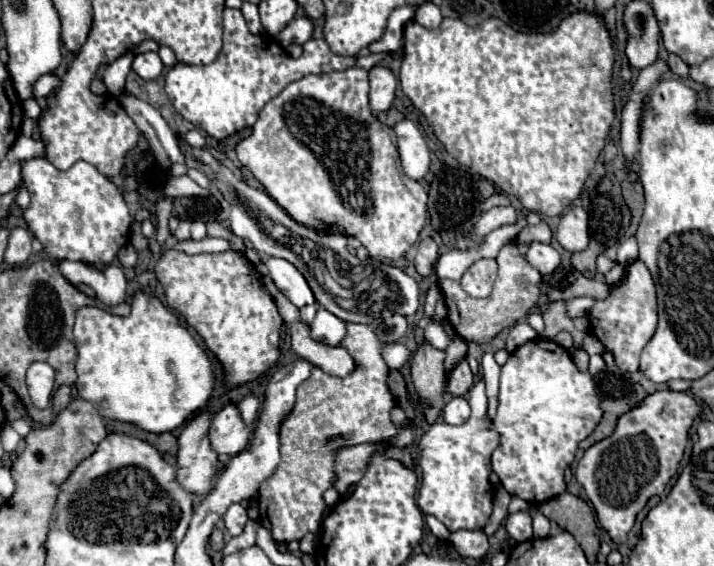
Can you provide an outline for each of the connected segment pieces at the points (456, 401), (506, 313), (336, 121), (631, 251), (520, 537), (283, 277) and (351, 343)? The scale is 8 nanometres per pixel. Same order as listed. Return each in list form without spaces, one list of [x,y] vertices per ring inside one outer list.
[[[452,397],[444,407],[444,421],[450,425],[462,425],[470,417],[470,405],[466,397]]]
[[[514,241],[506,243],[500,249],[496,261],[498,261],[498,277],[496,277],[492,293],[484,299],[476,299],[476,297],[470,297],[468,293],[464,293],[464,289],[458,281],[440,279],[440,289],[444,295],[446,309],[448,309],[448,319],[450,319],[452,327],[456,329],[456,333],[462,335],[462,339],[466,339],[466,341],[486,343],[486,341],[494,339],[502,329],[512,327],[514,323],[524,319],[528,315],[528,311],[538,303],[542,275],[520,255]]]
[[[350,67],[346,71],[306,75],[290,83],[264,105],[252,135],[236,145],[236,155],[296,223],[324,233],[352,235],[360,239],[370,257],[400,259],[416,243],[424,227],[428,195],[418,181],[404,173],[394,129],[380,123],[370,109],[366,69]]]
[[[632,237],[630,241],[626,241],[618,247],[618,263],[628,267],[634,259],[638,259],[638,245],[636,245],[636,239]]]
[[[518,511],[518,513],[508,515],[506,531],[518,543],[530,541],[532,539],[532,513],[530,511]]]
[[[268,259],[266,261],[270,273],[272,273],[272,279],[276,283],[276,287],[300,309],[304,305],[314,305],[316,299],[314,299],[314,293],[310,289],[310,285],[306,283],[304,275],[292,265],[288,263],[286,259]]]
[[[346,323],[346,339],[342,341],[342,347],[348,349],[348,353],[354,357],[358,367],[346,375],[346,377],[334,377],[326,375],[318,367],[312,367],[312,373],[306,381],[300,383],[296,391],[296,403],[292,411],[282,419],[280,423],[280,463],[274,469],[274,473],[262,481],[260,485],[260,525],[270,529],[272,537],[278,543],[290,543],[290,541],[300,541],[306,533],[320,529],[322,525],[322,515],[326,511],[326,503],[322,499],[324,491],[332,487],[334,481],[334,457],[336,451],[330,447],[330,437],[334,435],[344,435],[350,445],[358,443],[368,443],[368,441],[388,441],[392,439],[398,429],[390,421],[390,409],[394,407],[394,397],[388,391],[386,377],[388,377],[388,367],[386,361],[382,359],[382,349],[388,345],[378,339],[374,329],[370,325],[362,323]]]

